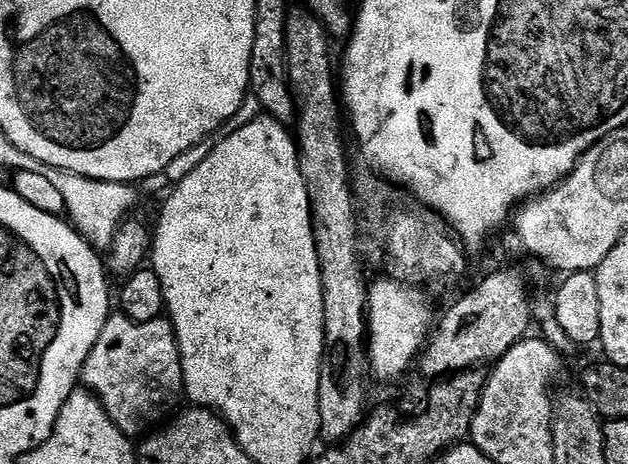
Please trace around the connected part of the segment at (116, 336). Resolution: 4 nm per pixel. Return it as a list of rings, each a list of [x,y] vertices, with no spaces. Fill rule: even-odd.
[[[120,313],[110,314],[81,370],[80,382],[100,399],[107,417],[123,434],[145,437],[160,428],[182,406],[185,395],[181,354],[168,318],[136,323]]]

